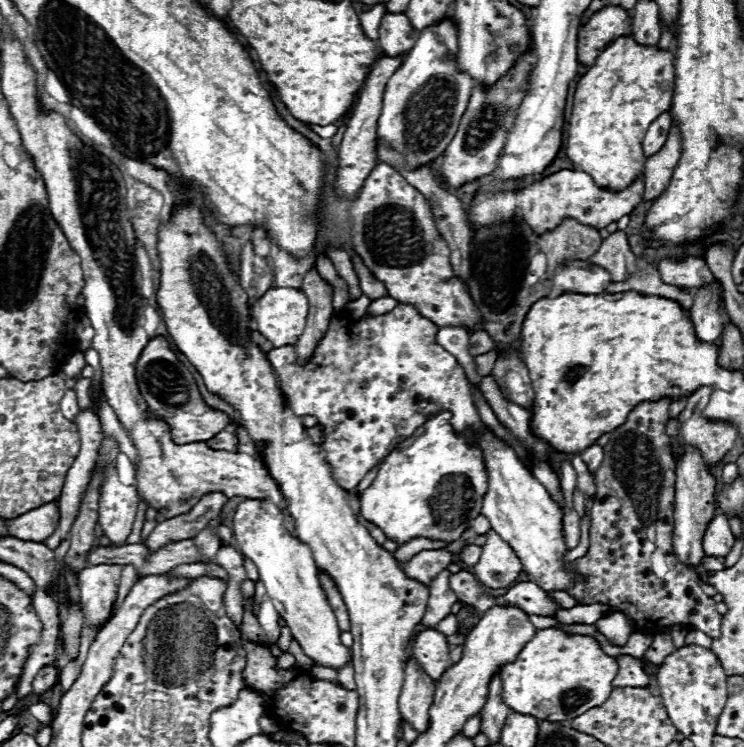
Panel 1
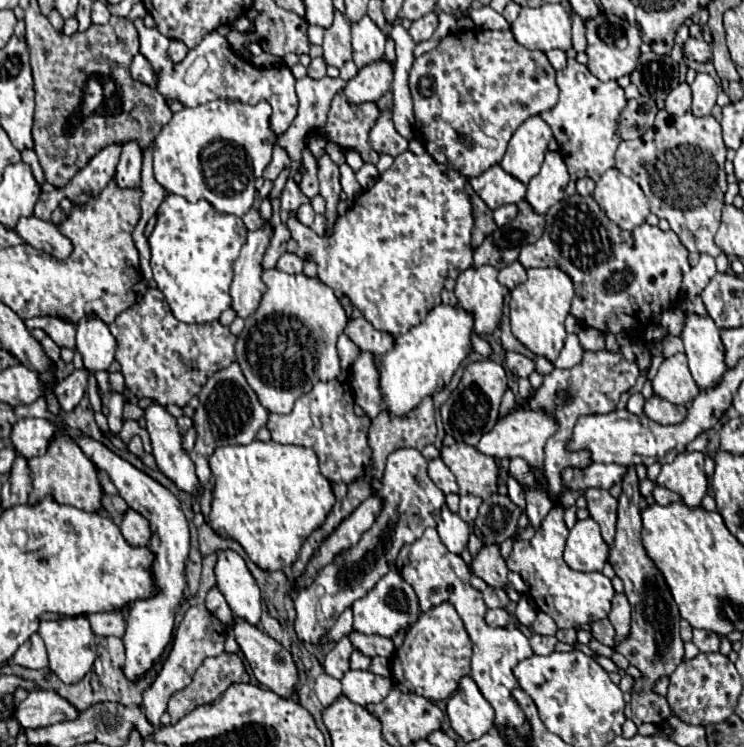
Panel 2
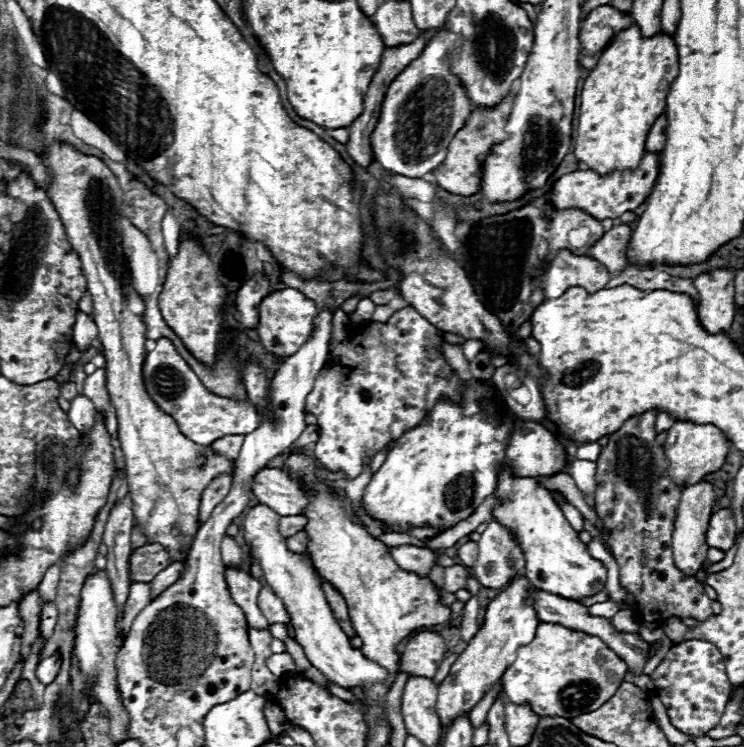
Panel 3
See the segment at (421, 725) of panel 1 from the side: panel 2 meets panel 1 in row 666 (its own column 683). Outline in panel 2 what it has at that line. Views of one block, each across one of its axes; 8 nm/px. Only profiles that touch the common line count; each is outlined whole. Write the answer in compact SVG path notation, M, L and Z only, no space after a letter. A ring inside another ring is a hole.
M652 396L644 404L644 414L658 424L678 424L686 418L686 408L676 406L660 396Z

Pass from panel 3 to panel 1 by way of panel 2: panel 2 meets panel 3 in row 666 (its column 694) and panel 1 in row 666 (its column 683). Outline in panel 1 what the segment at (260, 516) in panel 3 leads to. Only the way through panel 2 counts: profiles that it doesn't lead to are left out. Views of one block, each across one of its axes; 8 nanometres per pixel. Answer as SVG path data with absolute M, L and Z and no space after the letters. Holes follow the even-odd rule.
M242 500L232 518L236 548L242 556L256 564L268 598L272 600L276 612L284 618L304 654L322 666L338 670L352 658L350 648L340 644L340 628L320 586L318 568L312 560L310 548L284 528L284 518L284 512L276 508L272 500Z

